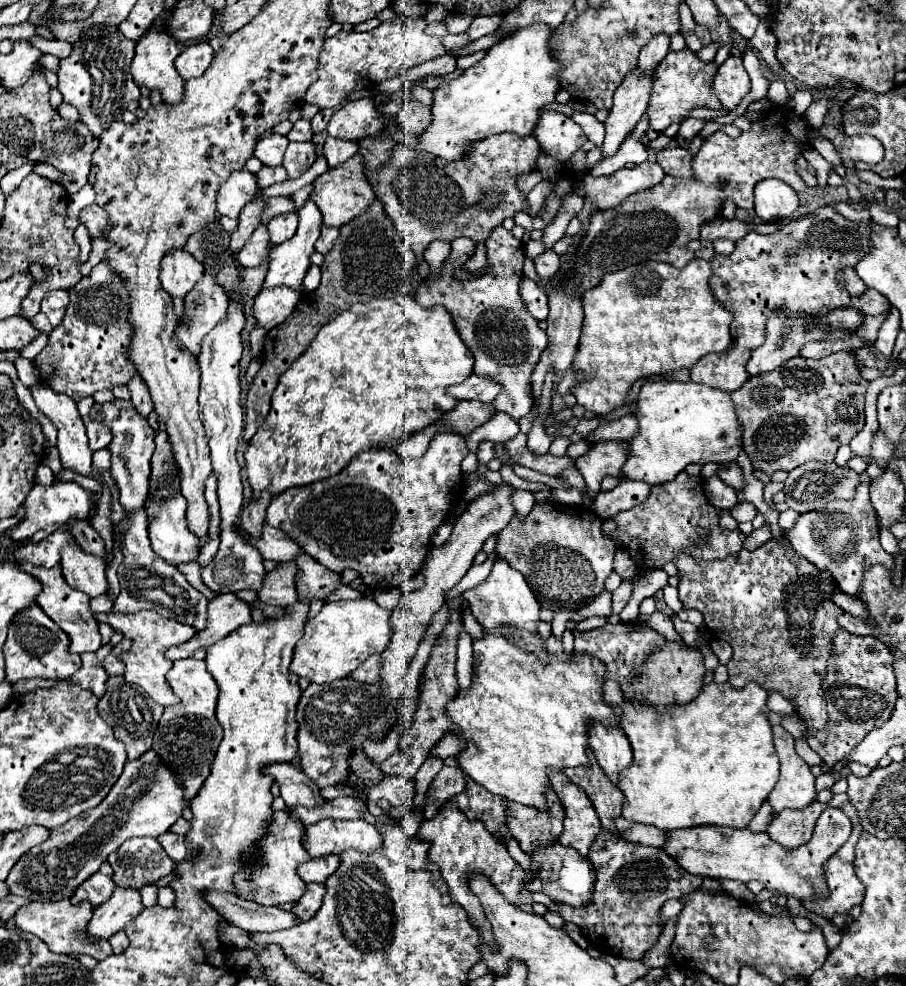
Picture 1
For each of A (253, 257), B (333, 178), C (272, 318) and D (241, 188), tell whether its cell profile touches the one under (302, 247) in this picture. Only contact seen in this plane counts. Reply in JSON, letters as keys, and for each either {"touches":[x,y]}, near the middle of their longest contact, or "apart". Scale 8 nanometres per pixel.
{"A":{"touches":[269,252]},"B":{"touches":[318,210]},"C":{"touches":[281,286]},"D":"apart"}

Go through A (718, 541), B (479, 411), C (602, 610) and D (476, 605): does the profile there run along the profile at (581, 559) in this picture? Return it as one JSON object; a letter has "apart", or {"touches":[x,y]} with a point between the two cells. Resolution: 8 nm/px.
{"A":{"touches":[614,542]},"B":"apart","C":{"touches":[590,601]},"D":{"touches":[522,576]}}

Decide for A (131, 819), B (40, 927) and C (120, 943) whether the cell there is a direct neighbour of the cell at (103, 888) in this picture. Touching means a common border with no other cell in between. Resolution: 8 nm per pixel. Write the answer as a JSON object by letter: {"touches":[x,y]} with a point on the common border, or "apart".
{"A":{"touches":[88,878]},"B":{"touches":[81,902]},"C":"apart"}

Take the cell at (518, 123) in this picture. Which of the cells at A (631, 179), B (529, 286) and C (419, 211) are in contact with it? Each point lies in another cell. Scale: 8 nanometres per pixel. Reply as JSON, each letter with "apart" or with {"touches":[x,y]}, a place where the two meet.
{"A":"apart","B":"apart","C":{"touches":[470,146]}}

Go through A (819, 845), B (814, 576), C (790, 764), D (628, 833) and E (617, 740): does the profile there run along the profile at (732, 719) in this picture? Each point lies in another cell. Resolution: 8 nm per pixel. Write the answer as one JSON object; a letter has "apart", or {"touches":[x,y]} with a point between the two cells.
{"A":{"touches":[706,825]},"B":{"touches":[747,684]},"C":{"touches":[778,760]},"D":{"touches":[643,823]},"E":{"touches":[631,751]}}

